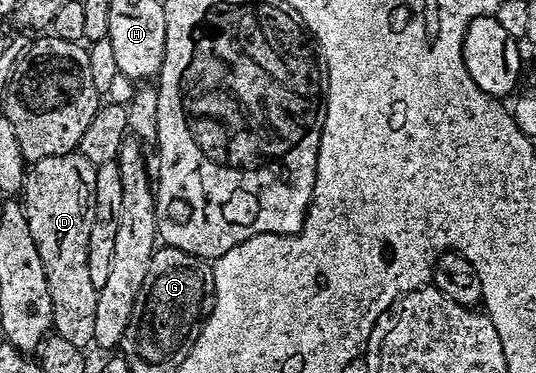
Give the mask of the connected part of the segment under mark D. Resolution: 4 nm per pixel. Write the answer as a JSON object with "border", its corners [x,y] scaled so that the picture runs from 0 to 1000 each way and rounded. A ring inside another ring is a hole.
{"border":[[[140,405],[104,416],[90,426],[75,426],[54,445],[45,488],[45,558],[49,584],[52,587],[52,619],[60,619],[60,641],[67,641],[67,673],[75,673],[75,697],[82,705],[82,737],[90,737],[90,780],[97,791],[97,845],[101,866],[99,890],[112,895],[127,920],[147,930],[166,928],[175,909],[175,879],[179,877],[179,802],[183,799],[183,775],[172,769],[172,745],[164,737],[164,630],[172,619],[172,587],[175,584],[175,547],[179,544],[179,445],[164,426],[157,426],[151,410]]]}

